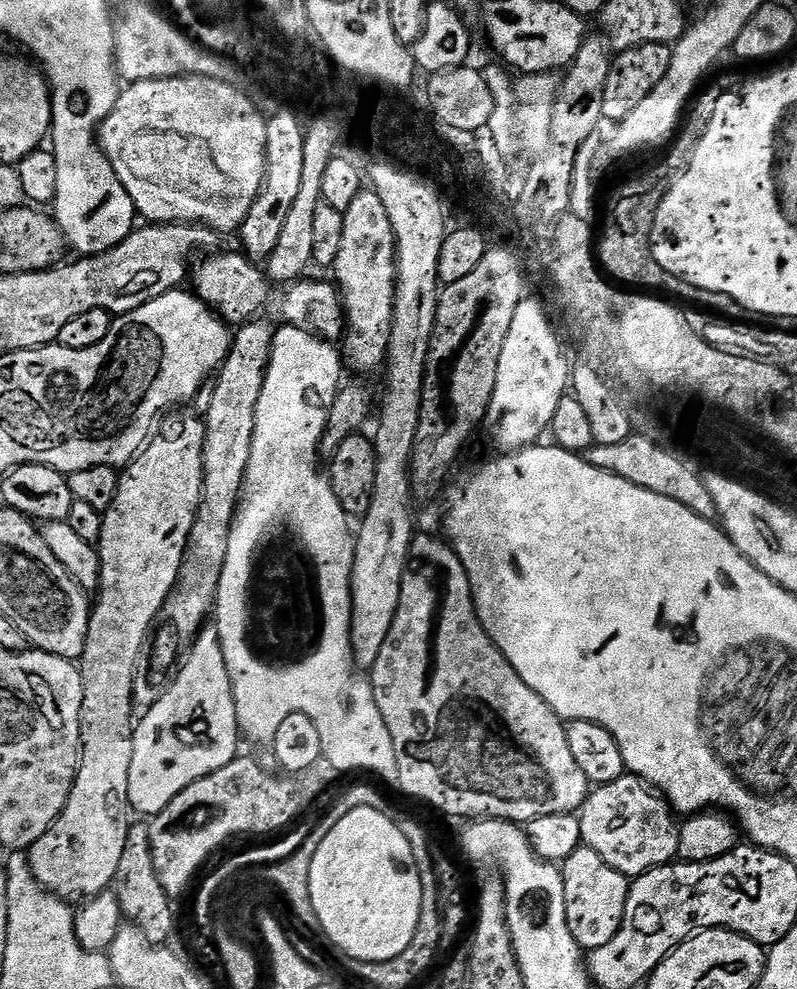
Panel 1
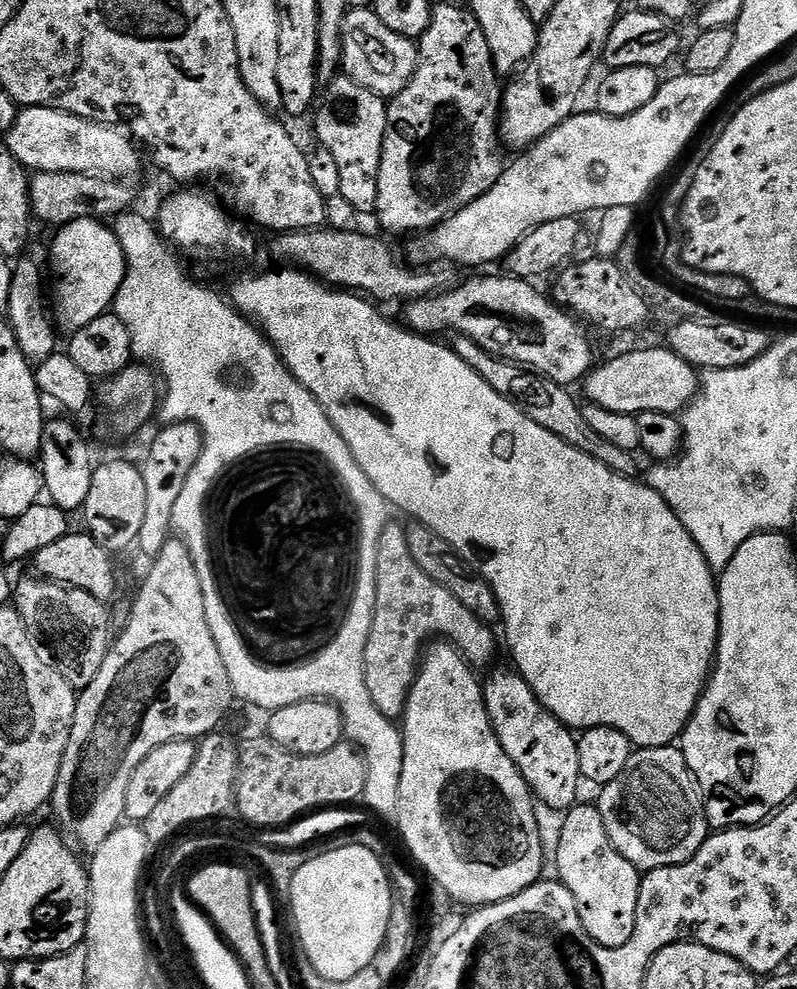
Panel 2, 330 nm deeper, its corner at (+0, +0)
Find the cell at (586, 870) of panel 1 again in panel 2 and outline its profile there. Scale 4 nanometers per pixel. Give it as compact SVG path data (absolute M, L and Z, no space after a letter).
M577 803L563 817L560 841L556 844L558 879L570 890L574 911L580 915L590 939L604 948L621 948L630 942L636 929L642 872L626 862L610 842L599 807L595 803L584 803Z

